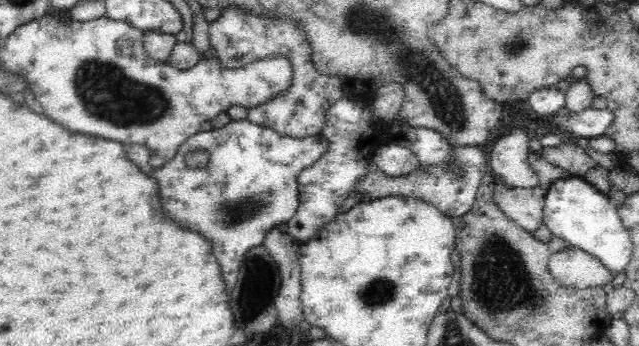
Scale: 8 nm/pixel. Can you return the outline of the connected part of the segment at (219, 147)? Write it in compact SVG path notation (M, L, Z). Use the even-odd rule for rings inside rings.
M245 118L231 120L221 128L197 132L181 144L177 153L167 163L163 163L157 169L151 167L150 149L147 147L141 144L130 144L125 151L127 151L127 157L145 175L159 181L163 211L181 227L197 231L213 243L212 255L220 265L224 285L230 293L237 281L237 271L245 253L251 248L262 245L269 229L288 222L295 215L299 204L299 173L309 165L315 164L315 161L327 152L327 138L321 133L304 138L287 137L262 125L251 123ZM195 150L207 152L209 161L205 167L189 167L185 163L185 156Z

